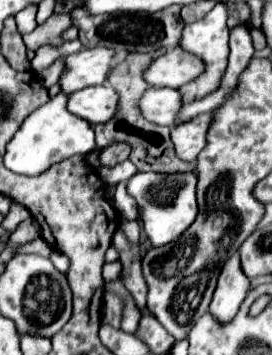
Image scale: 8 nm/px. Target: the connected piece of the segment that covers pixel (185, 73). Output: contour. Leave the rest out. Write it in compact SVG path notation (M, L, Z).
M172 48L164 56L152 60L146 70L146 80L150 80L152 86L180 88L186 82L196 80L202 72L204 62L198 56L192 56L182 48Z

